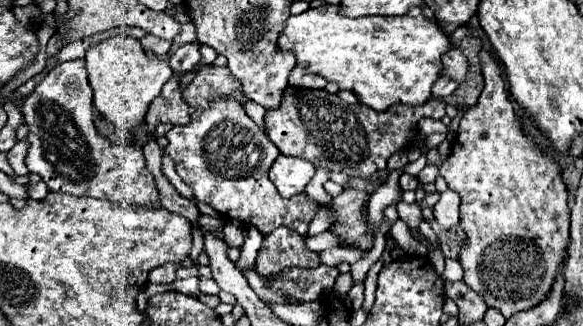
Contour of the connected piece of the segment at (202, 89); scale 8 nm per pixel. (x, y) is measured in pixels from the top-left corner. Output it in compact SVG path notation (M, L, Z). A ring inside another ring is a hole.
M208 65L200 69L194 81L184 89L184 101L194 109L206 109L210 101L220 97L232 97L234 91L242 91L242 85L230 75L228 67Z

